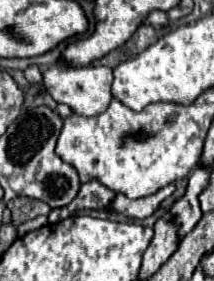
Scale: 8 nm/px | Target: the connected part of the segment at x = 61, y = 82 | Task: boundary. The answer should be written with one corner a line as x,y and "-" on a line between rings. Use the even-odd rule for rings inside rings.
51,66
49,70
43,72
43,86
47,88
47,92
55,102
67,104
75,114
97,116
103,114
113,100
111,78
113,78
113,70
109,66
83,66
83,68

